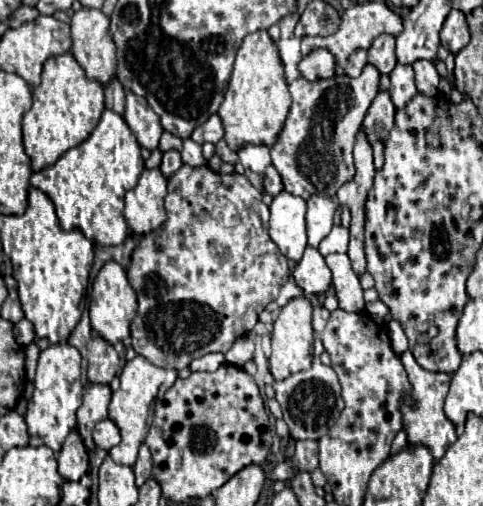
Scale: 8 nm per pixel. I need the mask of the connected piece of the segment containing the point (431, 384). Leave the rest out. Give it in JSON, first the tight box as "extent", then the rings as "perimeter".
{"extent":[400,350,456,462],"perimeter":[[[410,350],[402,352],[400,360],[402,360],[402,364],[406,368],[406,374],[408,374],[408,380],[410,380],[410,390],[402,396],[402,402],[400,402],[402,424],[404,424],[404,432],[408,436],[408,444],[426,446],[432,452],[434,462],[438,462],[444,456],[446,448],[450,444],[454,444],[454,440],[456,440],[456,428],[444,416],[444,398],[446,398],[446,392],[448,392],[448,386],[450,386],[450,376],[442,374],[442,372],[424,370],[414,360]]]}

